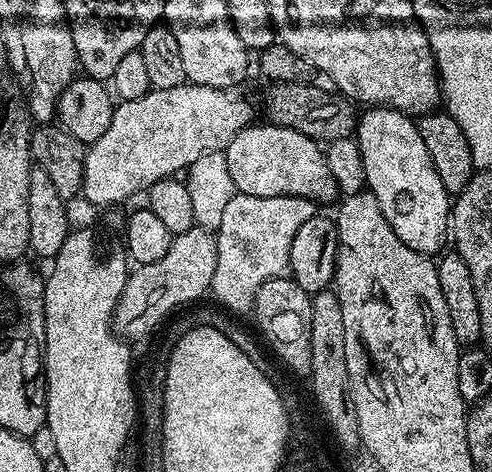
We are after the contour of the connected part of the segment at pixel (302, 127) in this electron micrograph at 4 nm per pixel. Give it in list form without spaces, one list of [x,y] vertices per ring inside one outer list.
[[[275,82],[269,89],[266,94],[267,123],[292,128],[304,136],[313,138],[319,144],[329,144],[341,138],[351,137],[358,129],[360,114],[355,103],[337,92],[321,90],[318,84],[301,86],[283,82]]]

